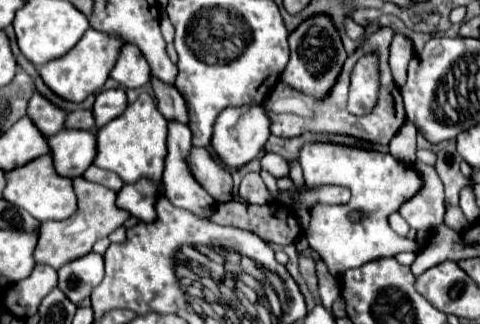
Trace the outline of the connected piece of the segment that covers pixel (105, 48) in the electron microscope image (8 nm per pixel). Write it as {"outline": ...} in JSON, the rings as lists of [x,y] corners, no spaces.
{"outline":[[[89,28],[83,34],[83,38],[73,46],[73,50],[69,54],[65,54],[59,60],[53,60],[53,62],[39,66],[39,74],[41,74],[43,82],[59,98],[63,98],[67,102],[83,102],[87,96],[91,96],[103,88],[105,80],[109,78],[109,70],[115,64],[115,58],[117,58],[121,44],[123,44],[123,40]]]}

